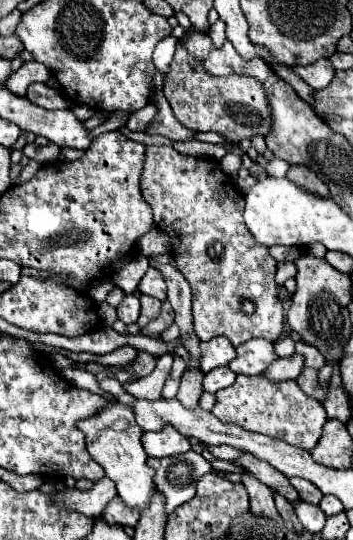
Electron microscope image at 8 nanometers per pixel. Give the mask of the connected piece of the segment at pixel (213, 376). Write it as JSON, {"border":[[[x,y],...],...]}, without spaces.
{"border":[[[217,367],[215,371],[203,377],[203,389],[207,393],[217,393],[225,387],[231,387],[233,383],[235,383],[235,373],[229,367]]]}

